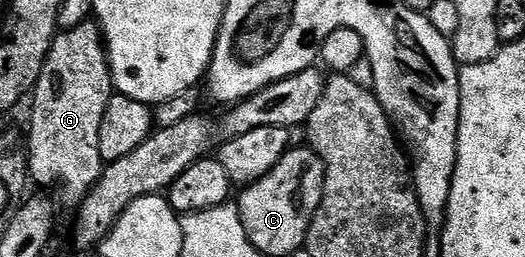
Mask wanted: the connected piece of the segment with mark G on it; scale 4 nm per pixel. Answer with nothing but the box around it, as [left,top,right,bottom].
[28,19,116,203]

